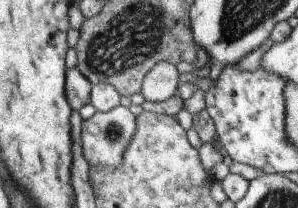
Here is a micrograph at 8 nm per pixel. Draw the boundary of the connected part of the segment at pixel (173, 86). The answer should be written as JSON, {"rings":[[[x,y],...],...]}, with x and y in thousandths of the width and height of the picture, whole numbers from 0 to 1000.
{"rings":[[[564,293],[527,298],[480,375],[470,447],[487,481],[557,486],[594,433],[597,346]]]}

